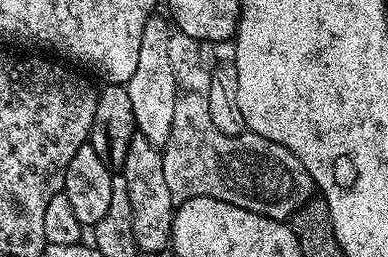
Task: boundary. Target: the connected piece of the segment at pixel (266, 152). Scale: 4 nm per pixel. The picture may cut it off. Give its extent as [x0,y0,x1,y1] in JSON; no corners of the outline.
[161,31,315,221]

